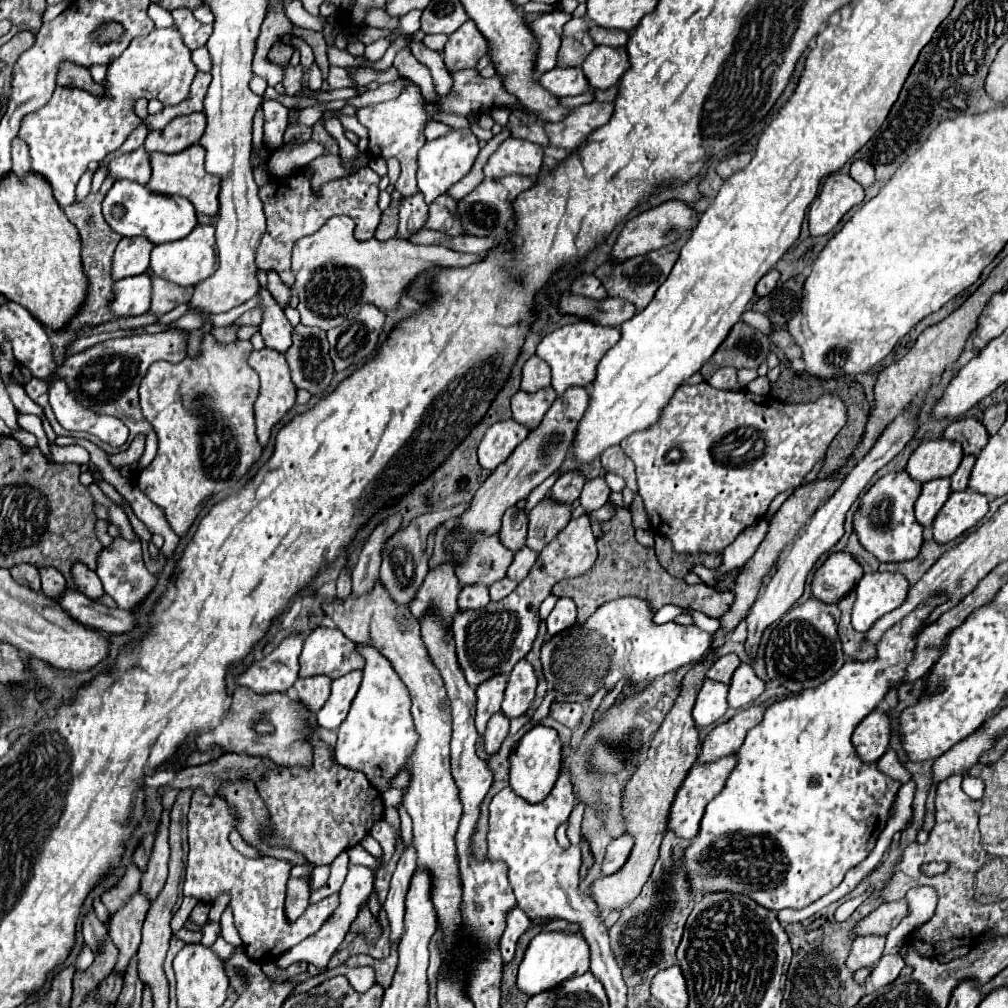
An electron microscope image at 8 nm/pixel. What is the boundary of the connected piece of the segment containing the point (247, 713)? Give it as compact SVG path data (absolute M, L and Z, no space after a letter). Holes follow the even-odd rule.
M240 686L234 690L232 704L228 708L228 714L220 722L220 726L196 736L196 746L198 746L198 750L204 752L206 748L220 744L222 748L232 750L236 754L266 756L266 758L274 760L276 764L284 764L284 766L296 766L296 764L308 766L312 762L312 746L308 746L308 742L306 742L306 738L308 738L306 730L310 724L308 718L310 718L310 714L304 708L304 704L288 698L288 694L256 694L254 690ZM260 714L268 714L268 720L274 726L274 734L258 736L258 740L256 740L256 734L250 730L250 722L260 718Z

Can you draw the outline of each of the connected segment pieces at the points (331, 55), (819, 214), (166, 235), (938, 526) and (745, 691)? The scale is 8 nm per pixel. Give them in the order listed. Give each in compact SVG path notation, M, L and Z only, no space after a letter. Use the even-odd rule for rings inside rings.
M328 44L328 60L330 60L330 66L342 66L342 68L357 68L360 67L365 61L364 56L353 57L344 52L344 50L338 50L336 46Z
M840 172L830 174L818 198L810 204L808 210L810 234L812 236L828 234L842 220L842 216L862 200L864 200L864 188L856 180Z
M116 180L110 192L106 194L106 200L102 204L104 218L112 226L114 232L122 236L146 236L154 244L164 244L172 240L182 240L186 238L192 228L196 226L196 210L190 200L182 196L160 196L150 192L146 186L138 182L128 182L128 180ZM120 204L124 208L122 218L114 218L112 208Z
M964 490L952 492L946 504L942 506L940 514L936 514L932 522L934 540L940 544L952 542L960 534L968 532L976 526L988 512L988 498L984 494Z
M742 662L730 680L730 690L728 690L730 708L744 708L746 704L754 702L762 692L764 692L764 682L754 674L750 664Z

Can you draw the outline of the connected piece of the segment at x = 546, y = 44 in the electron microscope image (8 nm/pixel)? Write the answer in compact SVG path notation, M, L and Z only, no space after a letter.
M554 10L550 14L536 18L530 24L536 38L538 38L538 44L540 44L540 52L538 52L538 60L536 60L536 72L538 74L544 74L552 68L556 68L562 28L570 18L572 18L572 14L562 12L562 10Z

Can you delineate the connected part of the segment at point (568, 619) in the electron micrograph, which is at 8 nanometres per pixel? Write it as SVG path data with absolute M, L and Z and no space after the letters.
M558 598L554 610L546 620L548 636L556 636L576 622L576 604L570 598Z

